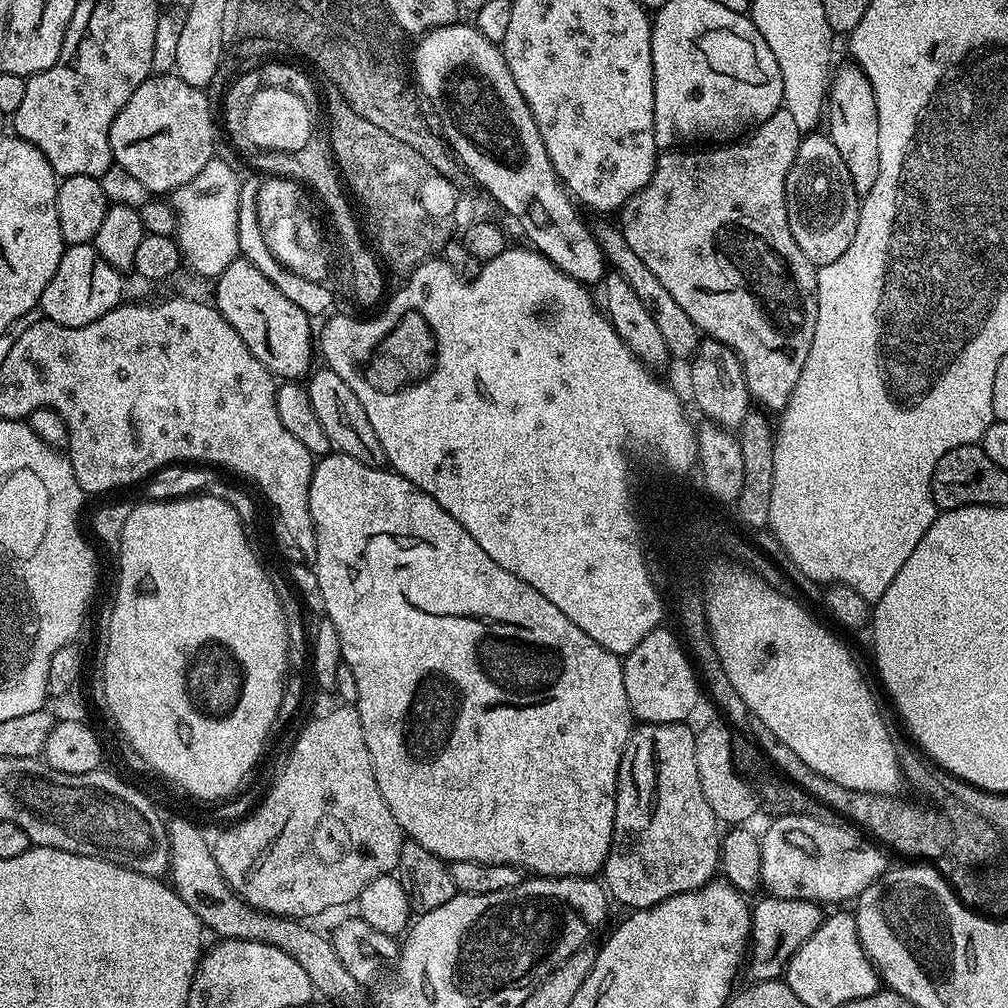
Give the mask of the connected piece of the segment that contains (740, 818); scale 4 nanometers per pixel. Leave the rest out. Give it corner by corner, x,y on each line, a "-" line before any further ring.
708,724
696,732
696,753
698,754
698,779
702,782
702,794
710,802
717,821
724,826
744,826
758,809
756,791
744,781
732,760
733,733
724,724

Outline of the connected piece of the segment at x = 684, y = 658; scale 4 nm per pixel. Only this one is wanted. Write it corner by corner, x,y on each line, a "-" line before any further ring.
661,626
646,634
646,638
642,638
642,642
638,642
638,646
634,646
634,650
630,650
622,660
622,682
626,682
626,698
630,702
633,717
641,724
685,723
700,700
702,684
697,669
681,637
675,631
667,632
666,628

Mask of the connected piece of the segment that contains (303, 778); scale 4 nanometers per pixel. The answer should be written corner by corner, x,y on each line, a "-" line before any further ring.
339,706
333,712
312,720
300,732
300,737
292,744
280,773
272,780
268,793
239,822
225,827
225,832
217,840
211,841
212,857
218,862
218,870
222,870
222,878
240,899
260,912
268,912
271,916
287,916
289,920
303,921
304,916
316,916
319,912
328,912
331,908
340,908
343,904
359,901
362,890
374,882
374,878
382,878
395,873
400,851
406,839
398,826
394,814
390,814
390,806
386,806
386,798
382,798
382,790
378,790
378,782
374,778
374,766
370,758
370,750
366,750
366,738
362,734
362,722
355,707

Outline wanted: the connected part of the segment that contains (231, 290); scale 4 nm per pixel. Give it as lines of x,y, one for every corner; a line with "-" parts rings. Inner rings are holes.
245,258
230,262
225,272
215,277
214,284
214,307
234,330
238,330
238,338
246,342
250,354
265,364
273,377
304,378
309,375
313,367
314,328
312,332
313,321
301,305
299,308
258,265

